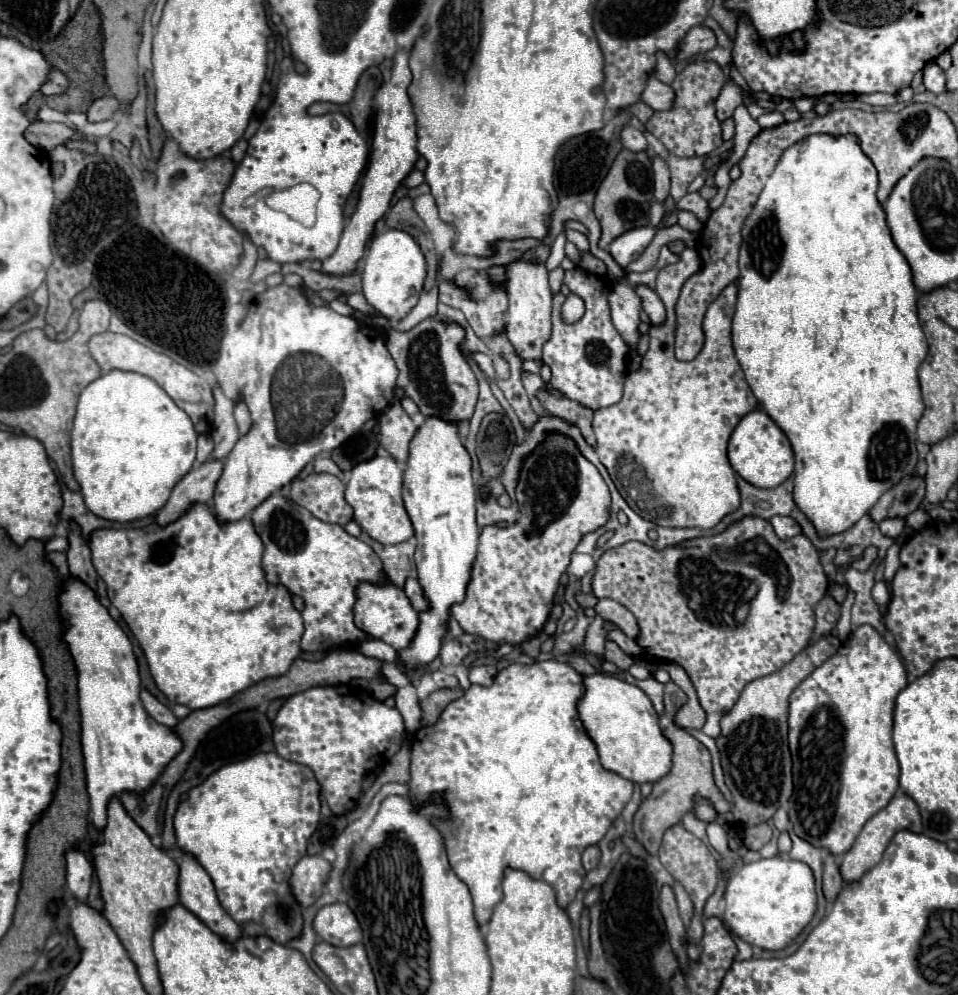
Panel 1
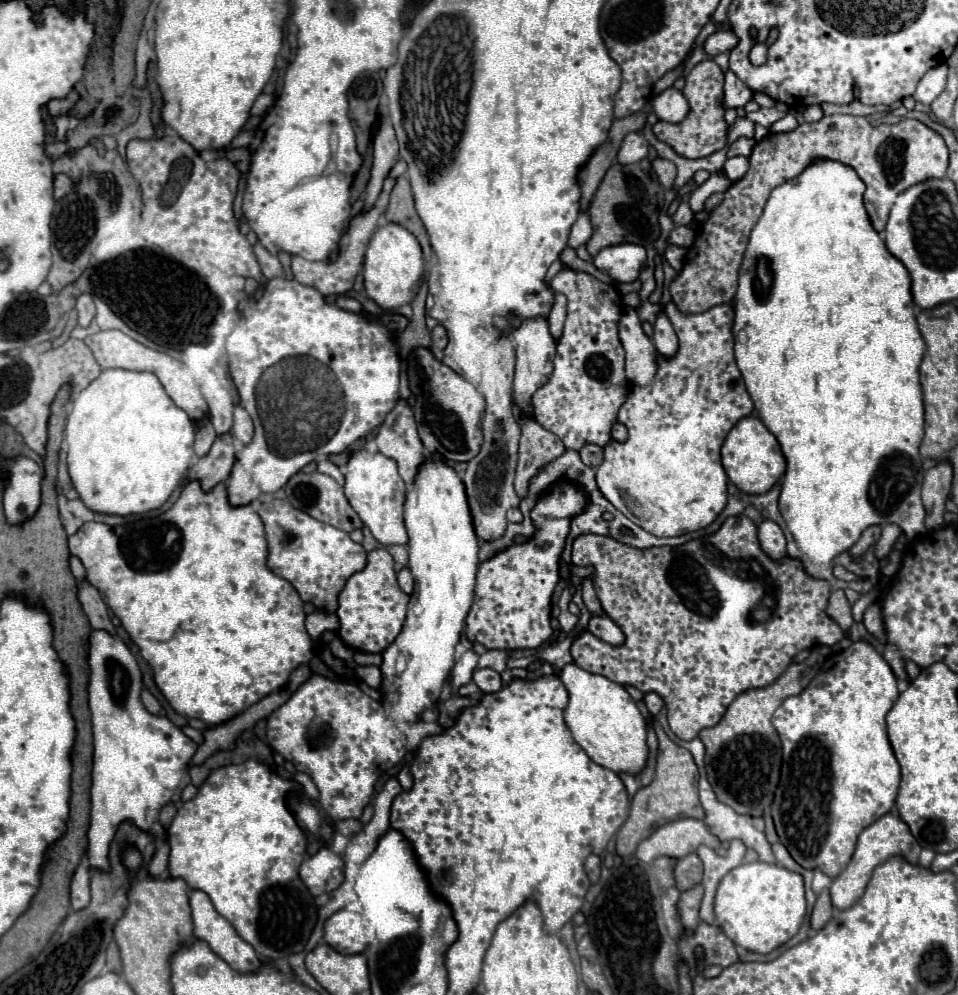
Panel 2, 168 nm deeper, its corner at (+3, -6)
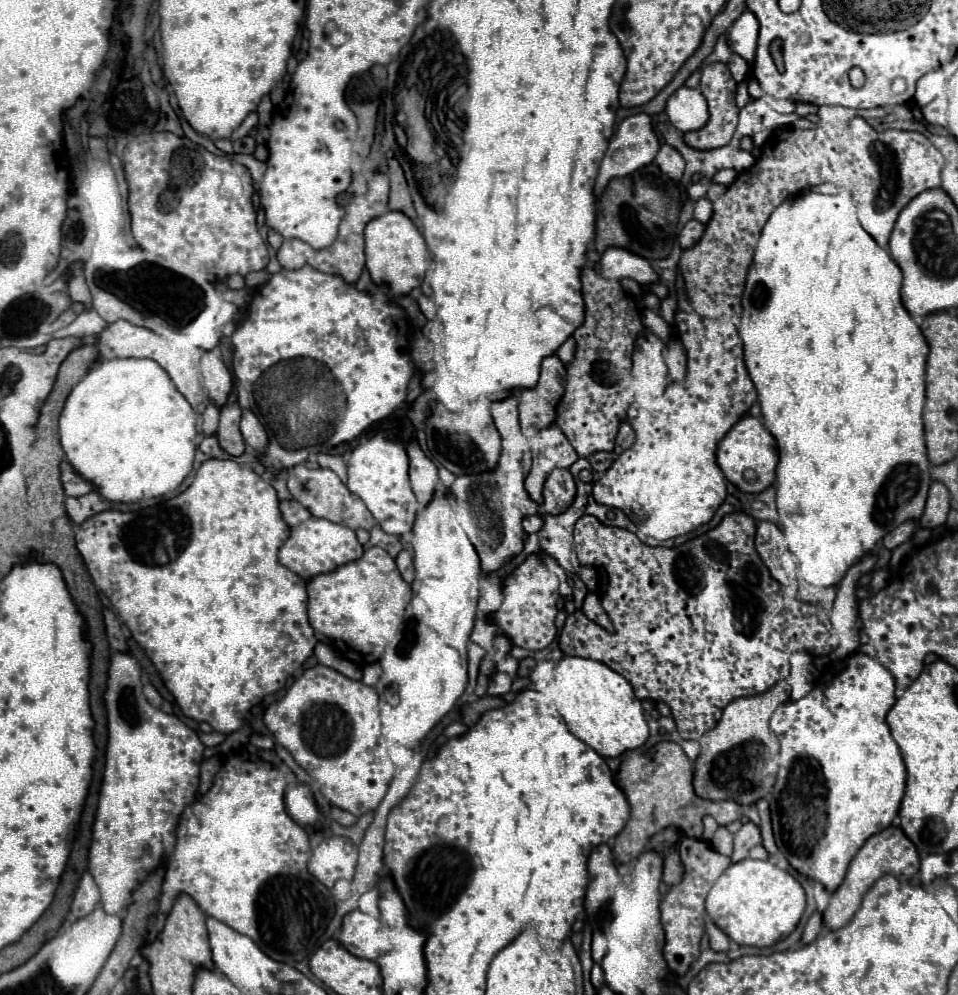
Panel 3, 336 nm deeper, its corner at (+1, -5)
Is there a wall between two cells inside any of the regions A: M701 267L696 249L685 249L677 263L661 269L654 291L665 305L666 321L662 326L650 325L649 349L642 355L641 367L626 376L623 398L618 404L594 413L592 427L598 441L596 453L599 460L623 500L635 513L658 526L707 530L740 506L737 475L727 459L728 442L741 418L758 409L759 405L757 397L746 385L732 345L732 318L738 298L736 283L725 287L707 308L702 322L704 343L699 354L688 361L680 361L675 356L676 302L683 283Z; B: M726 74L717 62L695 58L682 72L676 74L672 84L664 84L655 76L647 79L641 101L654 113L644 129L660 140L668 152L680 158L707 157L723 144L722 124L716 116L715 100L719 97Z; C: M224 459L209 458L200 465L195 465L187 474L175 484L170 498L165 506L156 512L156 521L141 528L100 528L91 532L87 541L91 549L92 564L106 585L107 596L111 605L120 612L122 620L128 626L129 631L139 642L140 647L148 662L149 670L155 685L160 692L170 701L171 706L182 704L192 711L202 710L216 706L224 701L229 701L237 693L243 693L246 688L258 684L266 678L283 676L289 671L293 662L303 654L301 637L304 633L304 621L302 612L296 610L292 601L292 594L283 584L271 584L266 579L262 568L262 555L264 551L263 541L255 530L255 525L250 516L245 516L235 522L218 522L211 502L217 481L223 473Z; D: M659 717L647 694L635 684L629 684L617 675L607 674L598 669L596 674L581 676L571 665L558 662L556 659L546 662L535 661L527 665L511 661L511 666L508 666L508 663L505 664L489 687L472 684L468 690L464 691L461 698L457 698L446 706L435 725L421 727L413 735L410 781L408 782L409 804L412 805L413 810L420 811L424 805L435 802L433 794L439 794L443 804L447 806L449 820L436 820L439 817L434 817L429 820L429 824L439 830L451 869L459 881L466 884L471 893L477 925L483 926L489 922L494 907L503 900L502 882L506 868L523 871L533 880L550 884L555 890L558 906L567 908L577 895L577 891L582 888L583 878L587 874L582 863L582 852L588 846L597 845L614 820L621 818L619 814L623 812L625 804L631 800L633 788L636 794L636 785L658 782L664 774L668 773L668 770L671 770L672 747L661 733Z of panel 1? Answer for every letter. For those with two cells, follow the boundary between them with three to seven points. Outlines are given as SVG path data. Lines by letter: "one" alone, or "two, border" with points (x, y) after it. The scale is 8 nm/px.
A: one
B: two, border (671, 85), (675, 94), (672, 105), (668, 109), (654, 111)
C: two, border (210, 503), (196, 501), (173, 521), (165, 525), (155, 522)
D: two, border (582, 676), (583, 691), (575, 700), (579, 723), (595, 747), (600, 763), (635, 785)

